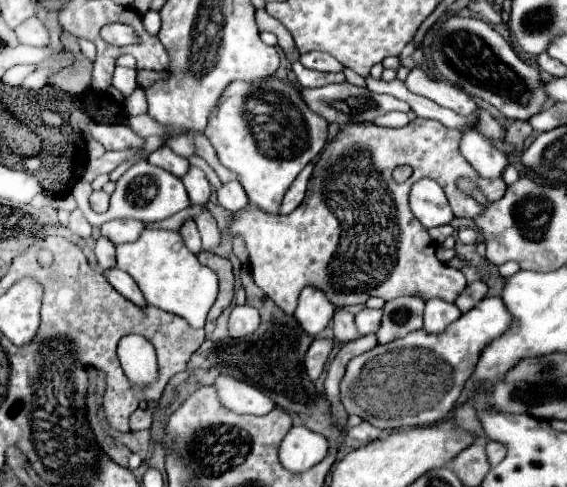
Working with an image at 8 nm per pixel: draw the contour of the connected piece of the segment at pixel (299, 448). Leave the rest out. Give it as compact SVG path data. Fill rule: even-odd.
M292 427L280 447L280 463L290 471L306 471L328 453L328 439L306 427Z

